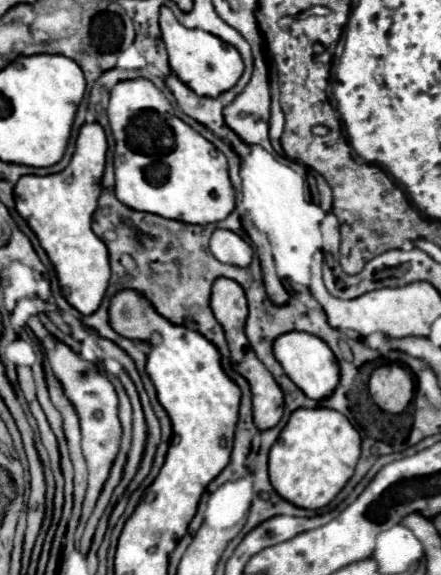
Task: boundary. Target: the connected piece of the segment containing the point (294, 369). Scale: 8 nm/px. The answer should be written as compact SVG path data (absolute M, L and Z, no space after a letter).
M293 331L293 333L283 333L273 341L273 355L289 375L289 379L313 401L319 401L323 397L329 397L339 381L339 365L325 341L321 341L315 335Z

